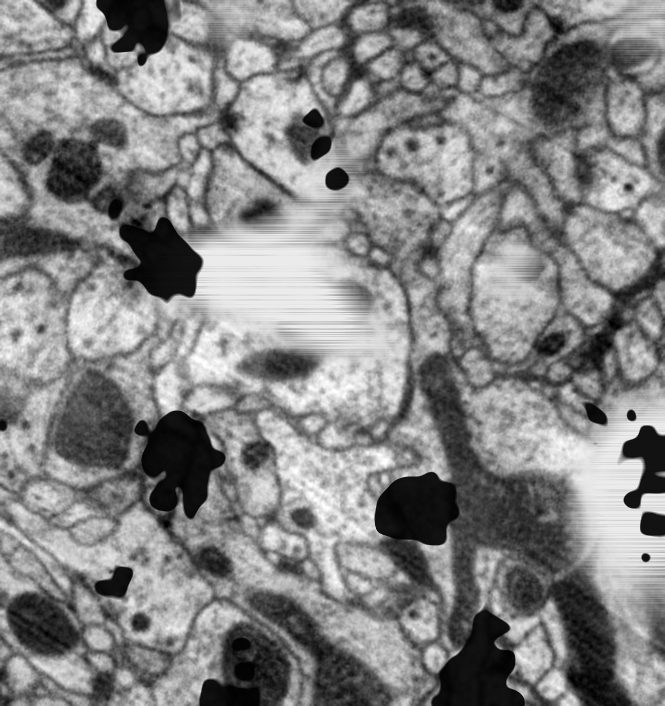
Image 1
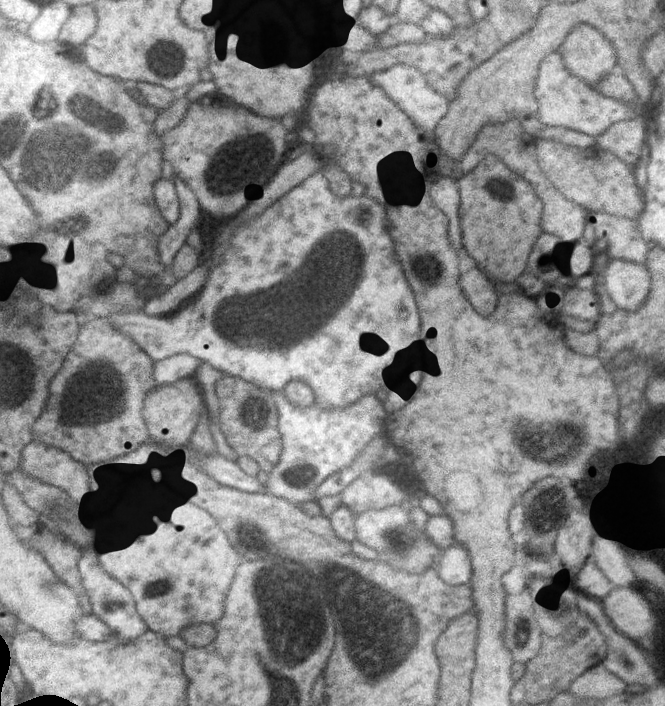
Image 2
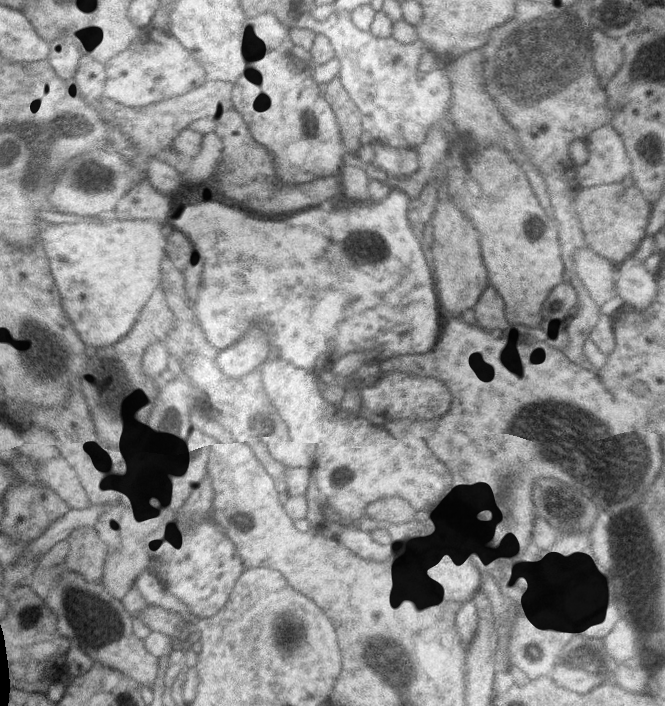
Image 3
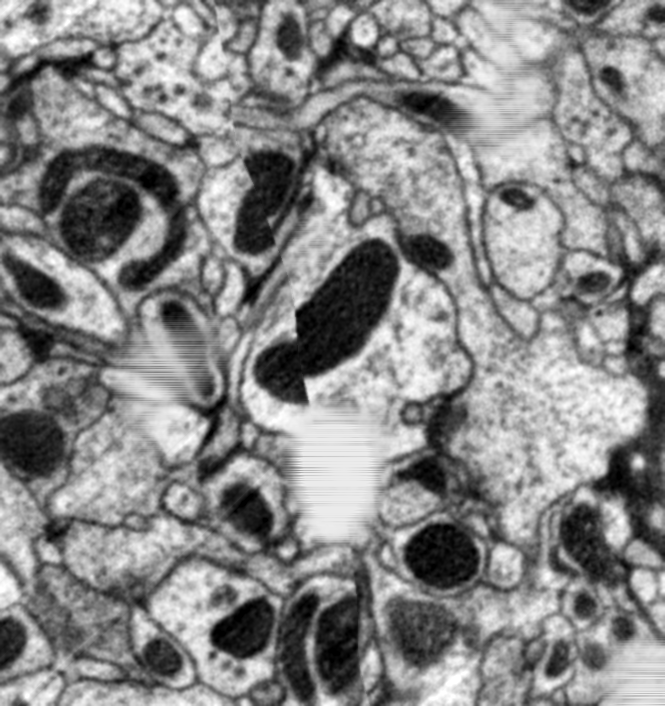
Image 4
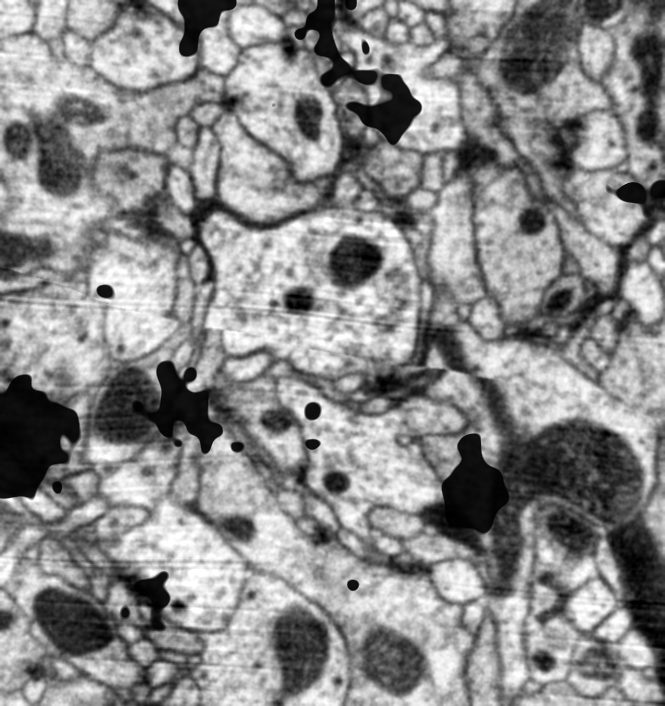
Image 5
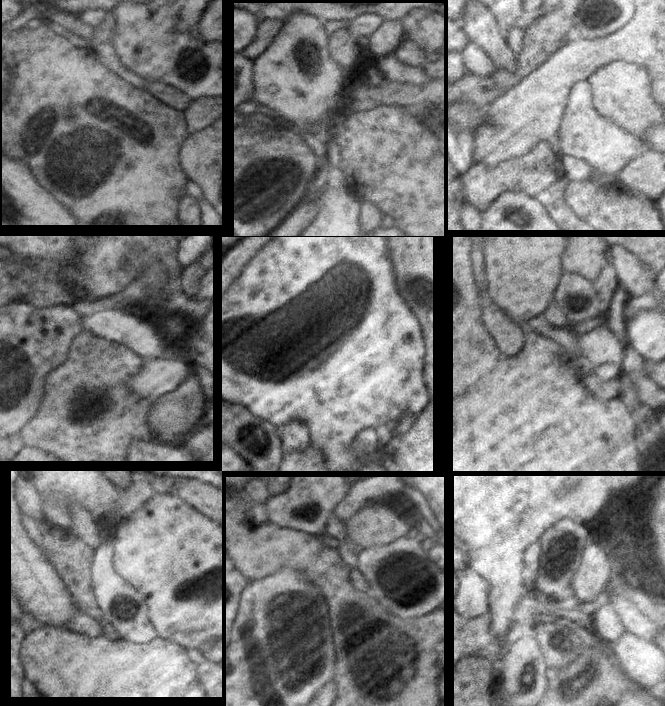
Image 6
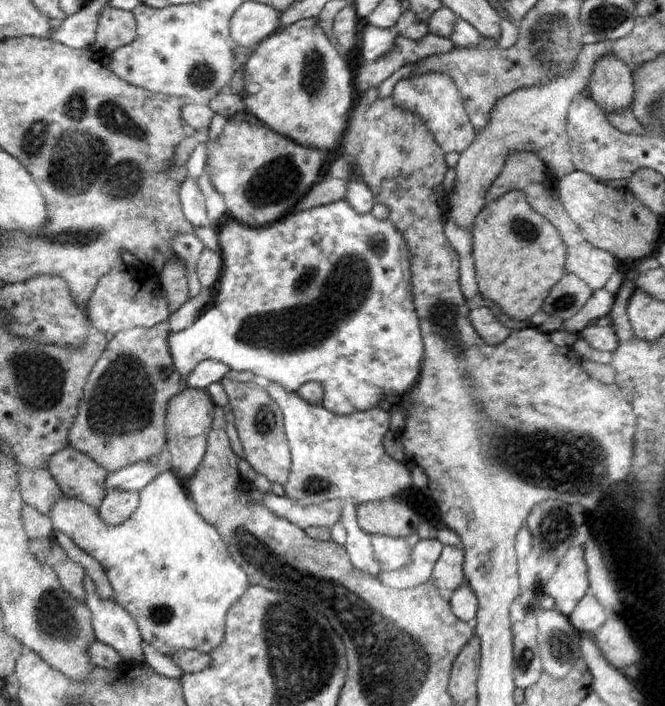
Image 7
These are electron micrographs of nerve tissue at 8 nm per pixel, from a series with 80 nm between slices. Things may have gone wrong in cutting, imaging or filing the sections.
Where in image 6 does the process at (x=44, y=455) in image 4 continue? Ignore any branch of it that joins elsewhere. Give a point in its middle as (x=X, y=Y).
(x=0, y=360)

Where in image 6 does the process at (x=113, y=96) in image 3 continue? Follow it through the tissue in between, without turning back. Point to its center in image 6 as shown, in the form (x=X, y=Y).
(x=160, y=41)

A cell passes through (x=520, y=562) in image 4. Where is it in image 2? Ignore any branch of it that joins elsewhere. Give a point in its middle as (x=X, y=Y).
(x=456, y=568)

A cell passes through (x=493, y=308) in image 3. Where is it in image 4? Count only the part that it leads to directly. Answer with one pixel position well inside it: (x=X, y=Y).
(x=523, y=317)

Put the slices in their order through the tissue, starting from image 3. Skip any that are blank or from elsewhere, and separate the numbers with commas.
3, 5, 1, 7, 2, 6, 4

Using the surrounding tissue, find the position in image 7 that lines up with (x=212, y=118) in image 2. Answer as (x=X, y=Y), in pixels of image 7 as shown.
(x=243, y=135)

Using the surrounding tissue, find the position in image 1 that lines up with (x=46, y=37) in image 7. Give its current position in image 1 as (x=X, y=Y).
(x=61, y=54)

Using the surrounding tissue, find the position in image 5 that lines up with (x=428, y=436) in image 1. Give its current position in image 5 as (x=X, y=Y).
(x=463, y=400)

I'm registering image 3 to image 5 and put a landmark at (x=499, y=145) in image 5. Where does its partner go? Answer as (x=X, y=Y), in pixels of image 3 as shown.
(x=496, y=148)

